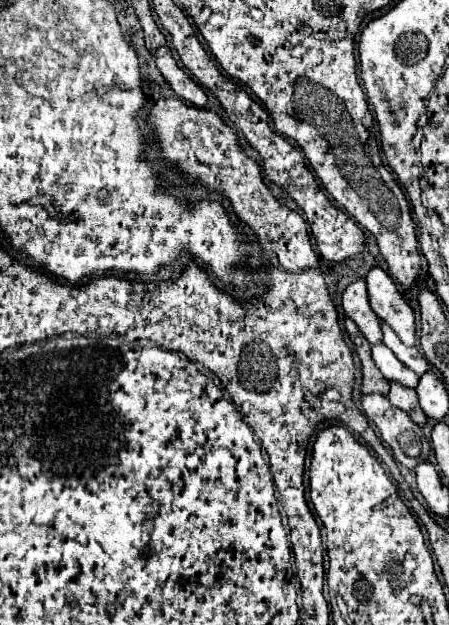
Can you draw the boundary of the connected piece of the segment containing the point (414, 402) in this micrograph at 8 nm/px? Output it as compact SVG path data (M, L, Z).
M390 383L390 393L388 393L388 401L402 409L404 413L408 413L418 427L424 427L428 417L424 415L424 411L420 411L420 405L418 405L418 399L416 399L416 391L408 389L408 387L402 387L400 383Z

